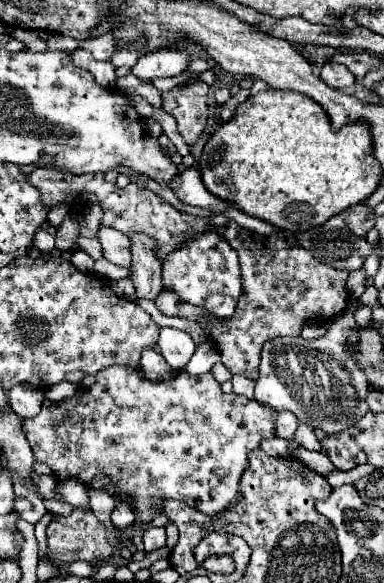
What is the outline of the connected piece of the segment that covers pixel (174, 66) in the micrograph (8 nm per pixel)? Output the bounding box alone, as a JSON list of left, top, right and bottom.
[131,46,189,82]

